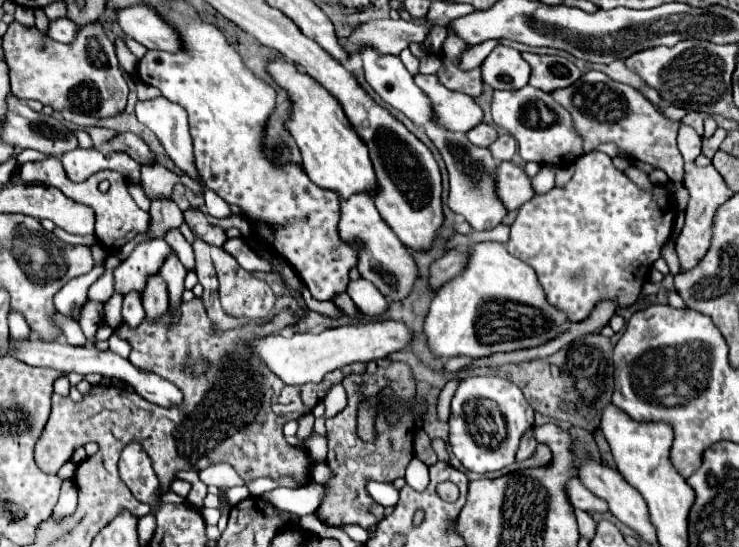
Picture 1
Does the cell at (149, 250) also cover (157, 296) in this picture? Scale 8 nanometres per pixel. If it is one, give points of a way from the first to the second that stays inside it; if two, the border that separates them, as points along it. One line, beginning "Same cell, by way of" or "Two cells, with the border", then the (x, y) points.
Two cells, with the border (141, 292), (144, 290), (144, 287), (147, 286), (147, 280), (153, 277), (155, 274), (158, 274)

